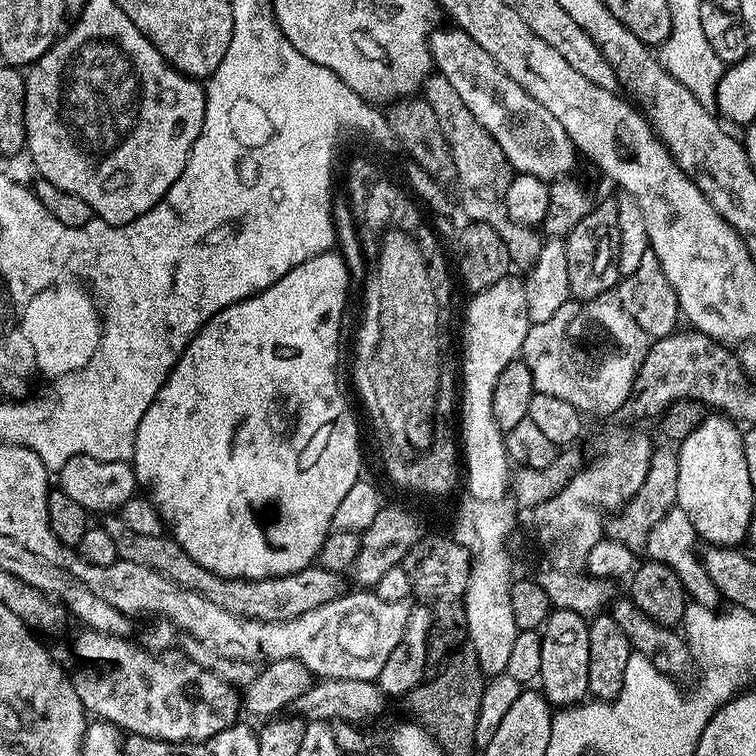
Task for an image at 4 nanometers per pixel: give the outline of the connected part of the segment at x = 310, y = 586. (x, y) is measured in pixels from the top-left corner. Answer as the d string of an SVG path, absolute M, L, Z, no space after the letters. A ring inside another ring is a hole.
M108 514L103 517L102 527L110 538L114 538L116 555L119 559L138 562L142 566L150 566L162 578L170 578L178 586L186 590L194 590L194 594L202 594L202 598L214 602L214 606L227 610L229 614L238 614L242 618L251 620L293 620L308 610L314 610L326 602L330 602L335 596L341 595L341 577L330 570L322 570L319 566L303 568L294 574L275 576L274 578L262 578L261 580L239 580L238 578L222 578L214 574L214 570L206 570L206 566L198 566L186 550L171 535L161 534L137 534L130 530L126 522L122 522L119 515Z

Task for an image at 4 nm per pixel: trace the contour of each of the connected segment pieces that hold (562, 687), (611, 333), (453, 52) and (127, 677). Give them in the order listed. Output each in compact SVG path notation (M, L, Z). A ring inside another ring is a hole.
M557 608L548 614L542 628L542 666L538 677L539 691L553 706L575 706L588 696L590 678L589 621L577 612Z
M619 295L589 300L568 299L546 322L529 327L522 358L530 366L536 391L570 402L581 414L619 413L632 393L636 375L648 353L650 337L622 306Z
M455 26L437 27L428 38L428 49L435 71L448 79L454 89L458 90L459 97L466 102L478 122L493 136L517 173L553 182L560 177L567 177L572 172L571 168L576 164L578 153L570 134L562 130L562 122L558 122L558 118L554 118L554 114L550 114L550 110L542 106L542 102L538 102L526 90L522 90L522 86L518 86L518 82L514 82L510 74L502 71L498 62L494 62L494 58L490 58L490 54L486 54L486 50L482 50L482 46L474 42L474 38L470 38L470 34Z
M92 629L81 631L71 648L70 656L79 664L72 672L72 684L86 712L106 720L125 733L172 743L205 743L218 731L228 729L239 721L242 696L234 684L228 684L212 672L200 668L192 660L168 662L166 658L145 647L138 648L127 637L106 635Z

